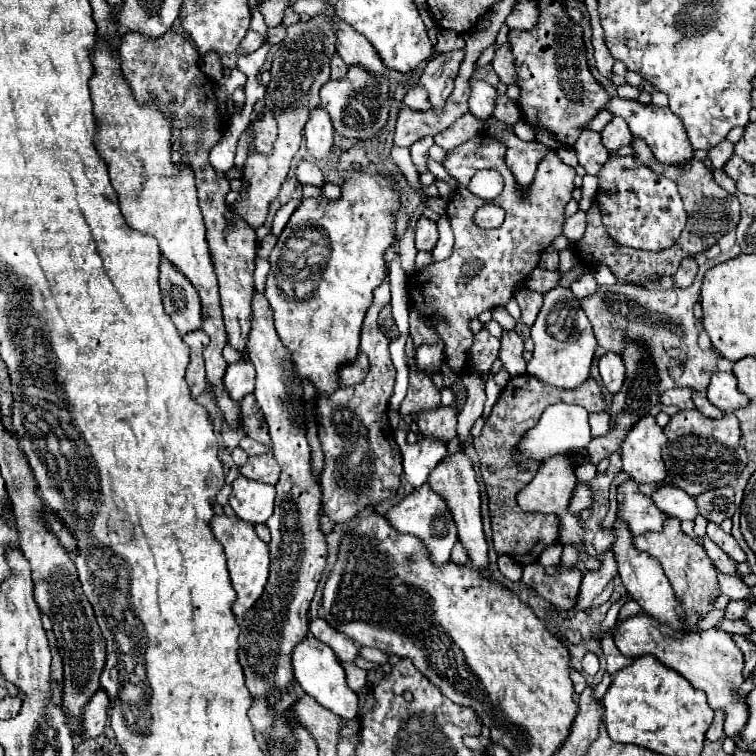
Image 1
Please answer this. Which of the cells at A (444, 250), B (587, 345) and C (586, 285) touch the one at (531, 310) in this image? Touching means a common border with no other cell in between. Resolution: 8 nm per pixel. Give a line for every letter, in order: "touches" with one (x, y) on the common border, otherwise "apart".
A: apart
B: touches (539, 310)
C: apart

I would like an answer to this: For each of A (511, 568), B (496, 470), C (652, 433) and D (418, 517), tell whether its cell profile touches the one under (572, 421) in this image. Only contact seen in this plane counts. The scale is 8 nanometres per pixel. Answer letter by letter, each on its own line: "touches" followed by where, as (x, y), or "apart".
A: apart
B: touches (538, 421)
C: apart
D: apart

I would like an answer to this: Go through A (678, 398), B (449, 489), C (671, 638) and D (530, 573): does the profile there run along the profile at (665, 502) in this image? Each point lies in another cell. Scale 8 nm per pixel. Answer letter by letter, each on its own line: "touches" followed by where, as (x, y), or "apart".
A: apart
B: apart
C: apart
D: apart

